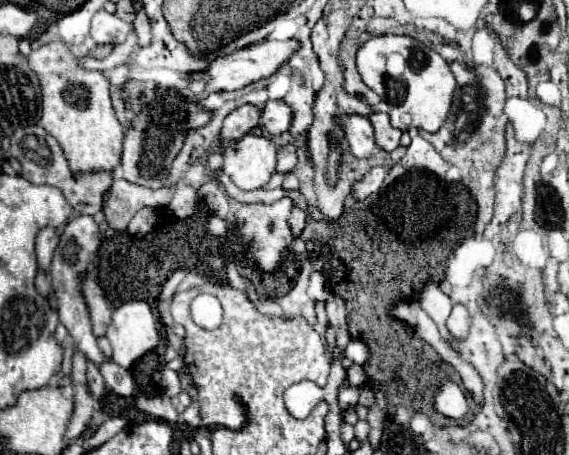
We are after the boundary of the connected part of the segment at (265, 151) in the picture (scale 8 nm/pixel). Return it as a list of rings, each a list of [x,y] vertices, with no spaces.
[[[244,135],[240,141],[230,143],[228,147],[224,147],[224,173],[234,181],[236,187],[244,189],[244,191],[252,191],[252,189],[260,189],[264,187],[272,173],[276,171],[276,145],[262,137],[262,135]]]

